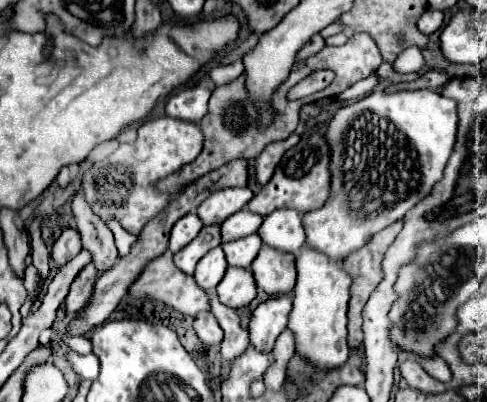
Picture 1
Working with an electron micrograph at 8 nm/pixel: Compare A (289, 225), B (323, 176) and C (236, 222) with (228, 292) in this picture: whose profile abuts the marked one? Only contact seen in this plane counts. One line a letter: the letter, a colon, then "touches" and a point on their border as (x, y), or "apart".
A: apart
B: apart
C: apart

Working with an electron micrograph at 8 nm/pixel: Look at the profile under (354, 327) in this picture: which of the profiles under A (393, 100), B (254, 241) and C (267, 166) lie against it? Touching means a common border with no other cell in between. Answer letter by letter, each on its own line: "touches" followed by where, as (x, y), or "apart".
A: touches (370, 238)
B: apart
C: apart

